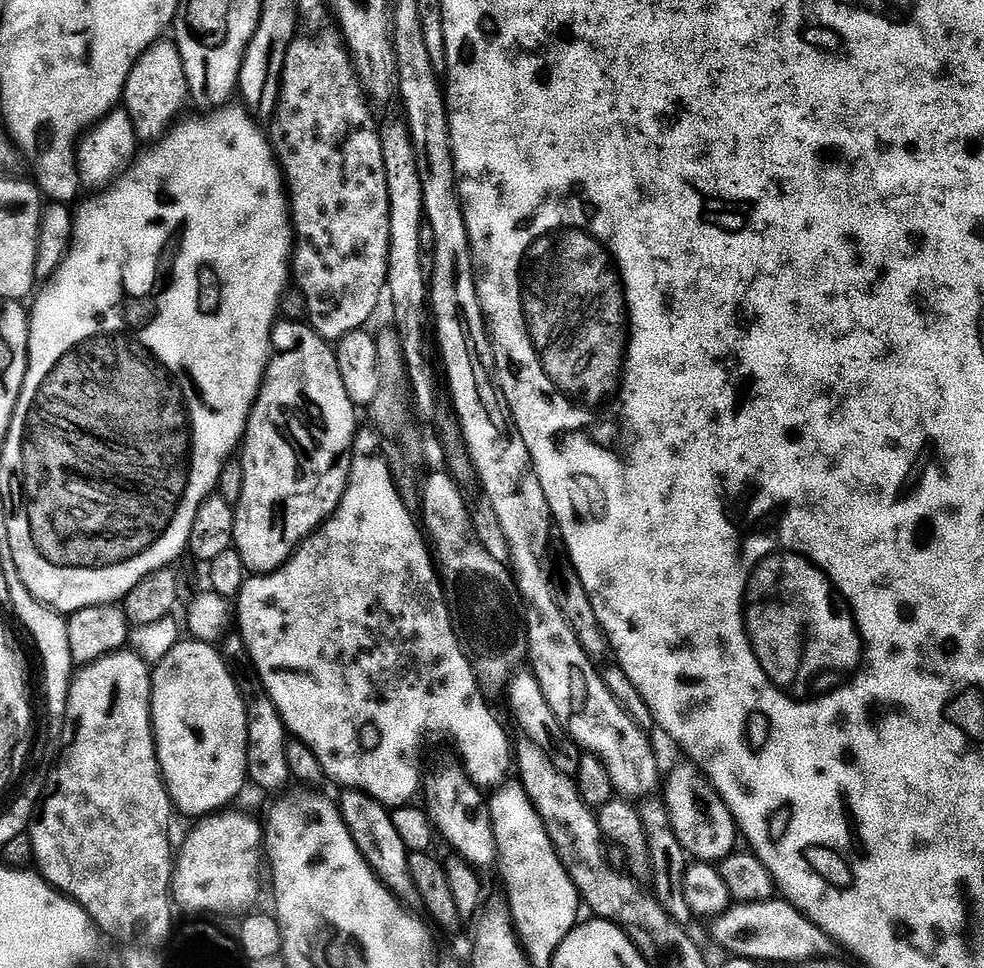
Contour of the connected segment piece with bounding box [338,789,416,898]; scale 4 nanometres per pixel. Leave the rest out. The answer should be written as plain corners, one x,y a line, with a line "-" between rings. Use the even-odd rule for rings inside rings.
343,789
341,793
340,800
338,799
338,811
366,863
397,897
415,897
416,887
409,878
409,851
394,827
389,809
365,792

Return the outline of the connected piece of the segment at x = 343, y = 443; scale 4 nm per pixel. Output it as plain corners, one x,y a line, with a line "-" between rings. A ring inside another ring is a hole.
281,319
272,329
272,347
274,355
269,359
264,370
264,380
260,383
260,393
252,403
252,412
248,415
248,425
244,431
242,452
244,448
244,481
240,484
240,501
235,501
236,517
234,518
234,547
245,569
252,574
267,574
275,572
292,557
293,552
336,511
340,499
348,489
348,469
352,466
354,449
352,443
356,440
357,405
352,403
350,394
346,394
346,385
342,383
342,374
338,370
338,362
333,345
313,332
307,323
295,324
292,320

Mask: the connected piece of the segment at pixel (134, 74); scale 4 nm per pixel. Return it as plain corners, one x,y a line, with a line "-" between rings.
161,38
147,48
134,62
126,78
122,107
128,112
130,121
140,142
160,142
177,123
180,111
190,100
186,66
178,50
175,39

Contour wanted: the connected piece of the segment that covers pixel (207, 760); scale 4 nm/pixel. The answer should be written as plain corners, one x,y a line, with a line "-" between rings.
184,638
175,644
164,658
155,665
152,672
152,730
156,738
156,757
160,763
160,773
164,776
164,785
168,787
168,797
171,798
173,805
180,808
188,816
203,818
209,814
219,813
227,809
228,804
240,791
248,780
248,705
244,703
238,686
226,666
224,657
211,643
204,643
193,638

